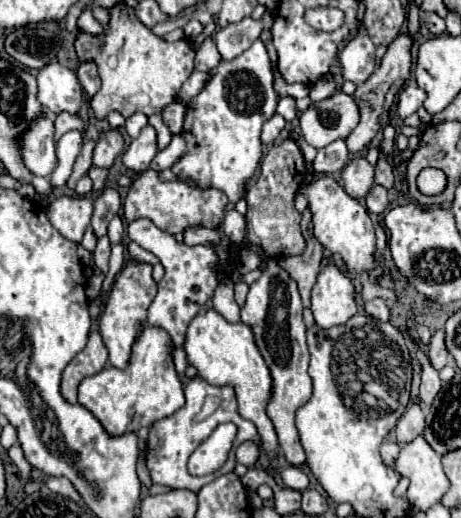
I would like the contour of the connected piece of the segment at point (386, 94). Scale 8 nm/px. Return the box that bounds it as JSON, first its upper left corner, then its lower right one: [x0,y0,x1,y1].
[346,34,412,154]

